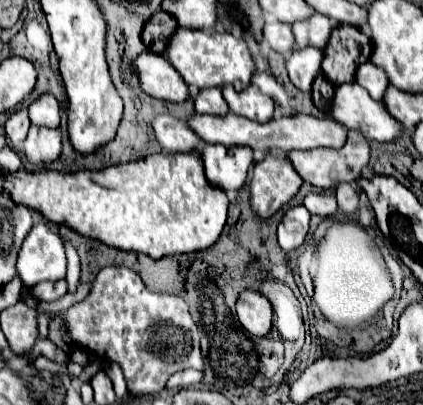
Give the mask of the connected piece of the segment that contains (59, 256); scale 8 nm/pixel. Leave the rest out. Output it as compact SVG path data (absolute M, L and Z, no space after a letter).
M36 223L18 253L18 275L24 285L66 277L64 239L46 223Z

